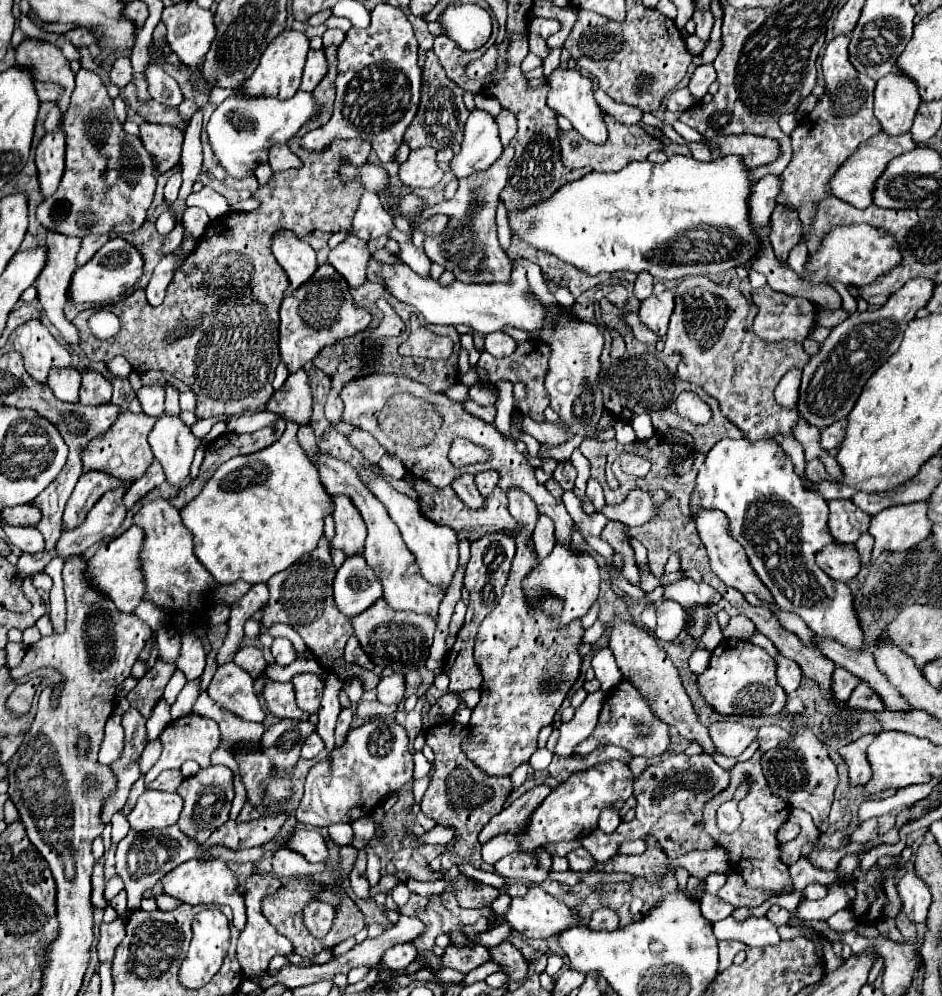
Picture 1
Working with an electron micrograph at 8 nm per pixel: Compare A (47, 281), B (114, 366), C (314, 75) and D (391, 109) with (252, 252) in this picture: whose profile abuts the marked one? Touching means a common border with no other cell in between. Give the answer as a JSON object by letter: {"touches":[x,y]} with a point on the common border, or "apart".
{"A":{"touches":[77,331]},"B":{"touches":[122,357]},"C":{"touches":[326,69]},"D":{"touches":[332,143]}}

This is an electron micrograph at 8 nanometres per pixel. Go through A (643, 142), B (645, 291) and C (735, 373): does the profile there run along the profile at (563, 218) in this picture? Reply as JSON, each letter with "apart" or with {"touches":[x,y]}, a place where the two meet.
{"A":{"touches":[619,169]},"B":{"touches":[649,274]},"C":{"touches":[695,275]}}

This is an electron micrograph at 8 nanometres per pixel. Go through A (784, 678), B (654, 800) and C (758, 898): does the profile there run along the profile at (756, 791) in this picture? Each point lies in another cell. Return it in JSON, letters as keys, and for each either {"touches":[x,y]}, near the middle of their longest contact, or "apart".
{"A":"apart","B":{"touches":[705,805]},"C":{"touches":[749,885]}}

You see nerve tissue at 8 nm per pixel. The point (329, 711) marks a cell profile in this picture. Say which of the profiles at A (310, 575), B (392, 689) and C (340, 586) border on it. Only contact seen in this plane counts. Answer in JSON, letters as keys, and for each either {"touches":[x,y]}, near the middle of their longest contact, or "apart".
{"A":{"touches":[335,676]},"B":"apart","C":"apart"}

